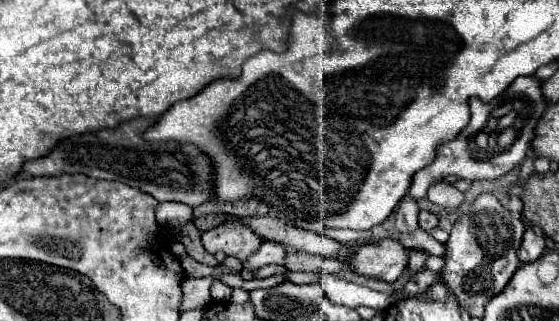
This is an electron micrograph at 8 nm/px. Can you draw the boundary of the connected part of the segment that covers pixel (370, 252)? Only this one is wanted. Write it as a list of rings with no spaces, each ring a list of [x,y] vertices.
[[[393,238],[365,242],[355,246],[353,254],[343,258],[343,266],[353,274],[393,284],[407,268],[407,250]]]

